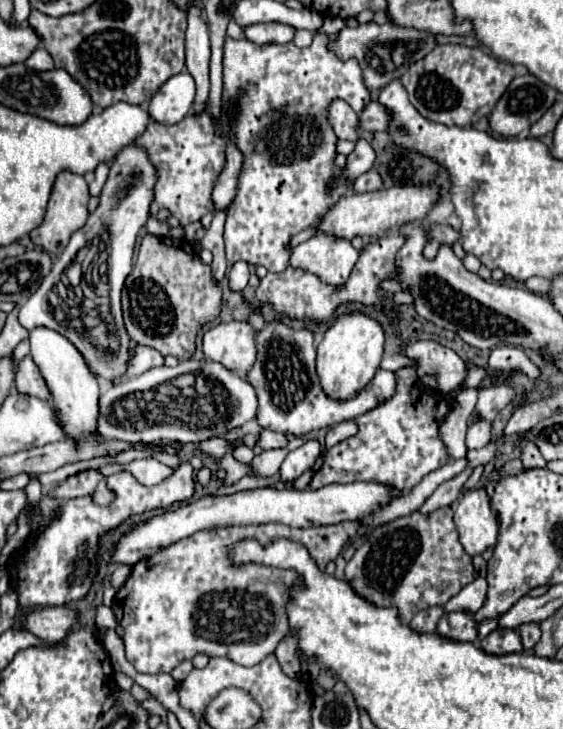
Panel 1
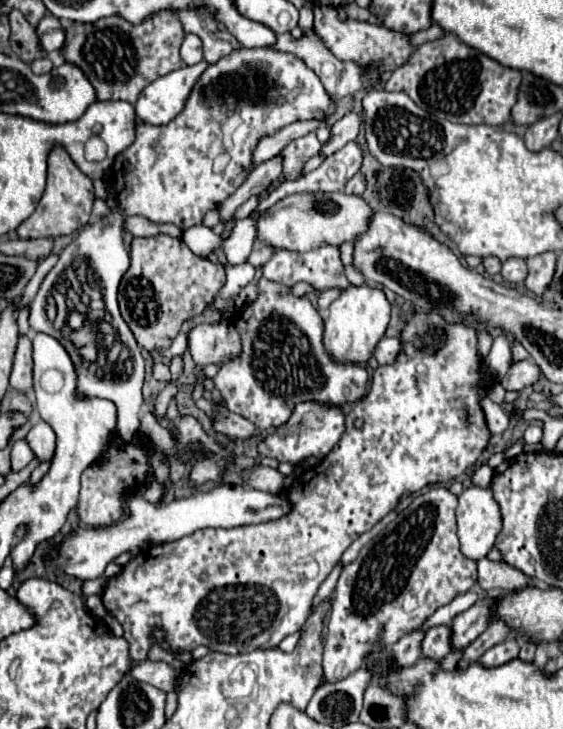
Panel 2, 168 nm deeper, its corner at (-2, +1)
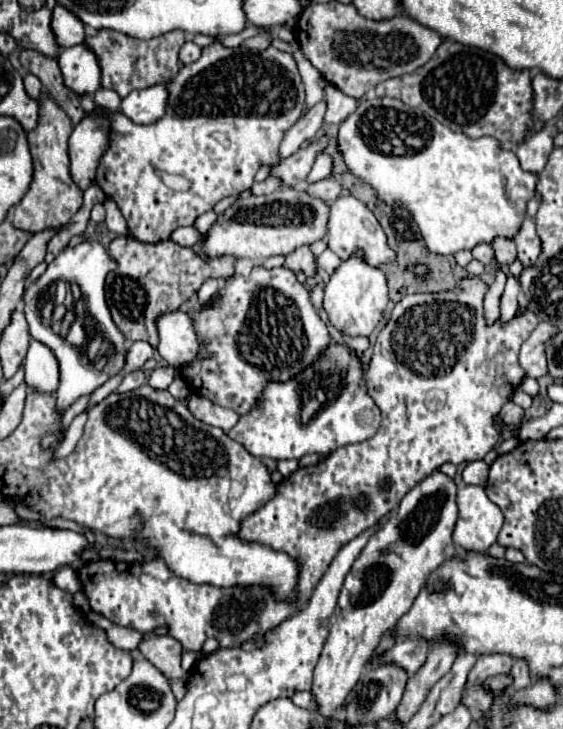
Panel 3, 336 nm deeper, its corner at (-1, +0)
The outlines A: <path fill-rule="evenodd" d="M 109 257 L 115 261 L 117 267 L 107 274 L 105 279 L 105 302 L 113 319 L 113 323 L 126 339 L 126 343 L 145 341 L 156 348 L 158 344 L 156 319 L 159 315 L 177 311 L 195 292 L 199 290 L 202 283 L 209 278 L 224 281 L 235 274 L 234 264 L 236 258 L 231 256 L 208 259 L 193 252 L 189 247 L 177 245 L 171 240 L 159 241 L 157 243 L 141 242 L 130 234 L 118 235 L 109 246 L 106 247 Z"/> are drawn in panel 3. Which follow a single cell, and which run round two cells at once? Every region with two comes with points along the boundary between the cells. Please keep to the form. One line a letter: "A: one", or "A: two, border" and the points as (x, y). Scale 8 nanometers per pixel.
A: one

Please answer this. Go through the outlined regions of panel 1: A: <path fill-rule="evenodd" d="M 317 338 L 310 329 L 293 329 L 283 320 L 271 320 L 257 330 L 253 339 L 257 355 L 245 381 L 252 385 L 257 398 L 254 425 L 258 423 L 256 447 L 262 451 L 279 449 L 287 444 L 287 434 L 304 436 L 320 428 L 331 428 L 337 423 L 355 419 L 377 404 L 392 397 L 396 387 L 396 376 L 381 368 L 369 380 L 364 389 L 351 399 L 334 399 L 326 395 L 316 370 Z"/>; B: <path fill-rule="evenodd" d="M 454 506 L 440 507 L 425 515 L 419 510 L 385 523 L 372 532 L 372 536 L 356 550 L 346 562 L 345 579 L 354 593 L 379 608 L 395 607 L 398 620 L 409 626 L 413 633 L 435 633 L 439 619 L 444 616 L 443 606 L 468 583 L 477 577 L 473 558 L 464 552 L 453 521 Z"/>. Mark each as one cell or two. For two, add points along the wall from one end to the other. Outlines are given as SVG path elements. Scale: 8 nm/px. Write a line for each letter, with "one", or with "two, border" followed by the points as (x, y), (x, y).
A: two, border (258, 429), (269, 428), (282, 432), (285, 435)
B: two, border (442, 607), (430, 606), (422, 609), (409, 622), (409, 625)

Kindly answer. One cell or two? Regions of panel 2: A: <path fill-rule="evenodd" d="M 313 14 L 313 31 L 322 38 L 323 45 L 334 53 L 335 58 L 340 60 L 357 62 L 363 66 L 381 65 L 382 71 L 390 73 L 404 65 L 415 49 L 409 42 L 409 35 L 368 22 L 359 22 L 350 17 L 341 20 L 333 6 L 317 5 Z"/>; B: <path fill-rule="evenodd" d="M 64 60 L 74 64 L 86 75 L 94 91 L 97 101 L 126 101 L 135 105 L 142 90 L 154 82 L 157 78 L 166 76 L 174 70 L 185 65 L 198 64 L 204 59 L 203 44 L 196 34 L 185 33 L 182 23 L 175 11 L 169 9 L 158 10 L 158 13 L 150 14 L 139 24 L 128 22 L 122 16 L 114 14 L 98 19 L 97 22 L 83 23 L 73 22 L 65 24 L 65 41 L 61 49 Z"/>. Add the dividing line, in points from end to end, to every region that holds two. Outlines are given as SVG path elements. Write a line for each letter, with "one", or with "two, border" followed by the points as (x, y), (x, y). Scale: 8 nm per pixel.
A: one
B: two, border (185, 33), (179, 49), (179, 55), (185, 64)

